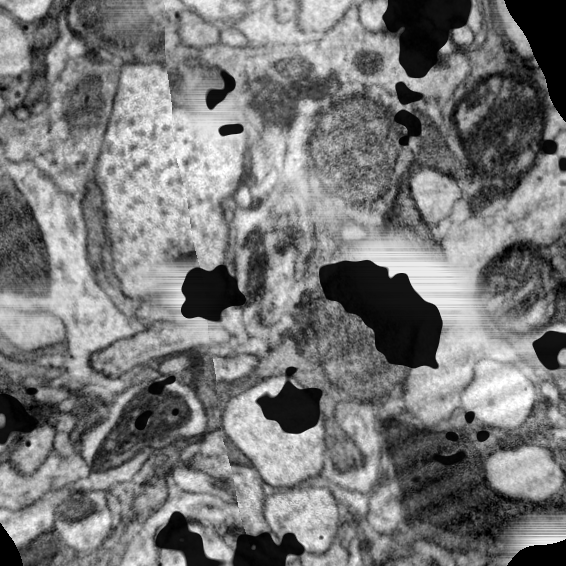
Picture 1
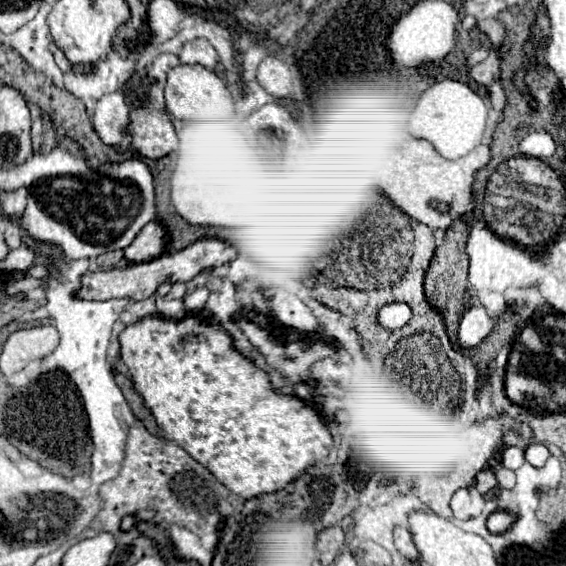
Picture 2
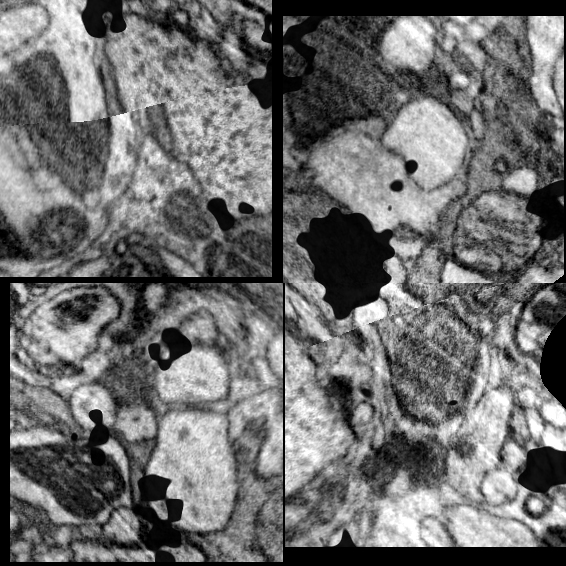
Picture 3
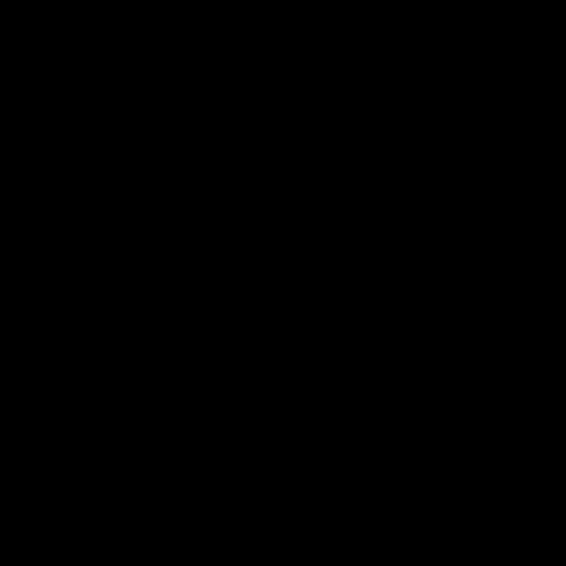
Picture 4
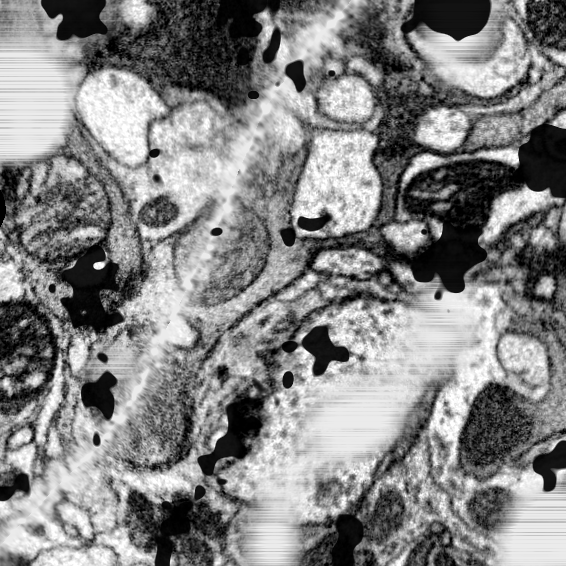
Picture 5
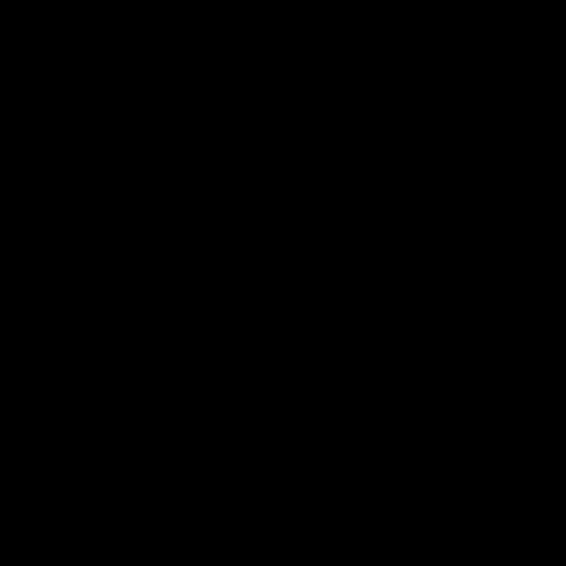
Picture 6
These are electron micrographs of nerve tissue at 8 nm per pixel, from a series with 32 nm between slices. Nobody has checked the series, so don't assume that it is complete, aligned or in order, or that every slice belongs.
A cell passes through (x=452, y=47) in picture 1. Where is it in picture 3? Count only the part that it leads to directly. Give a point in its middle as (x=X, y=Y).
(x=535, y=421)

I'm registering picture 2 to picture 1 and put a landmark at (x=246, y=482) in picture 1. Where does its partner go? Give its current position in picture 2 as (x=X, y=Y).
(x=164, y=136)

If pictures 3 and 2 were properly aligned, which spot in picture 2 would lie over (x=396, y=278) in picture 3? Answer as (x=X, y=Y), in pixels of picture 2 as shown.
(x=425, y=248)

